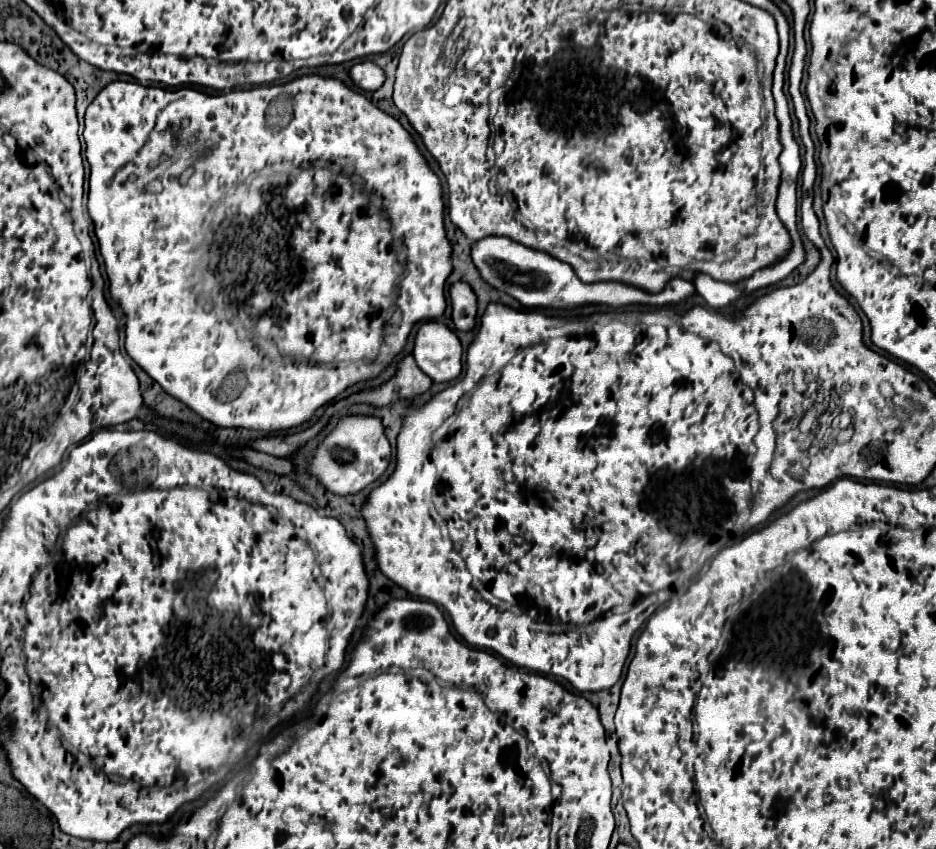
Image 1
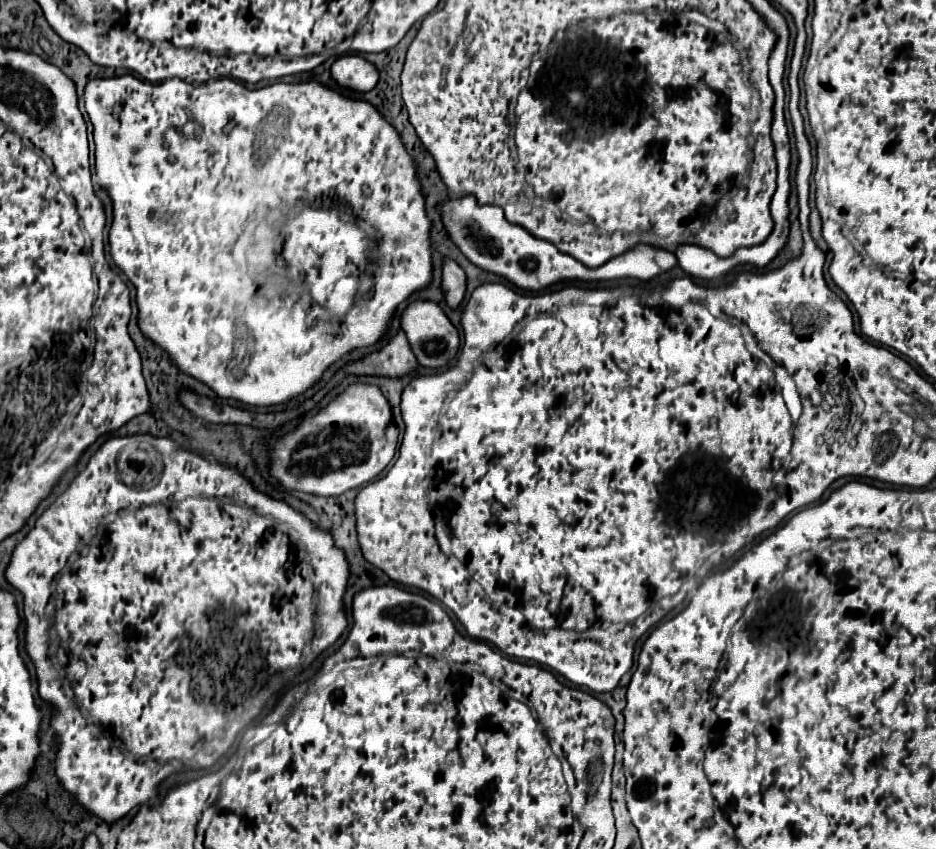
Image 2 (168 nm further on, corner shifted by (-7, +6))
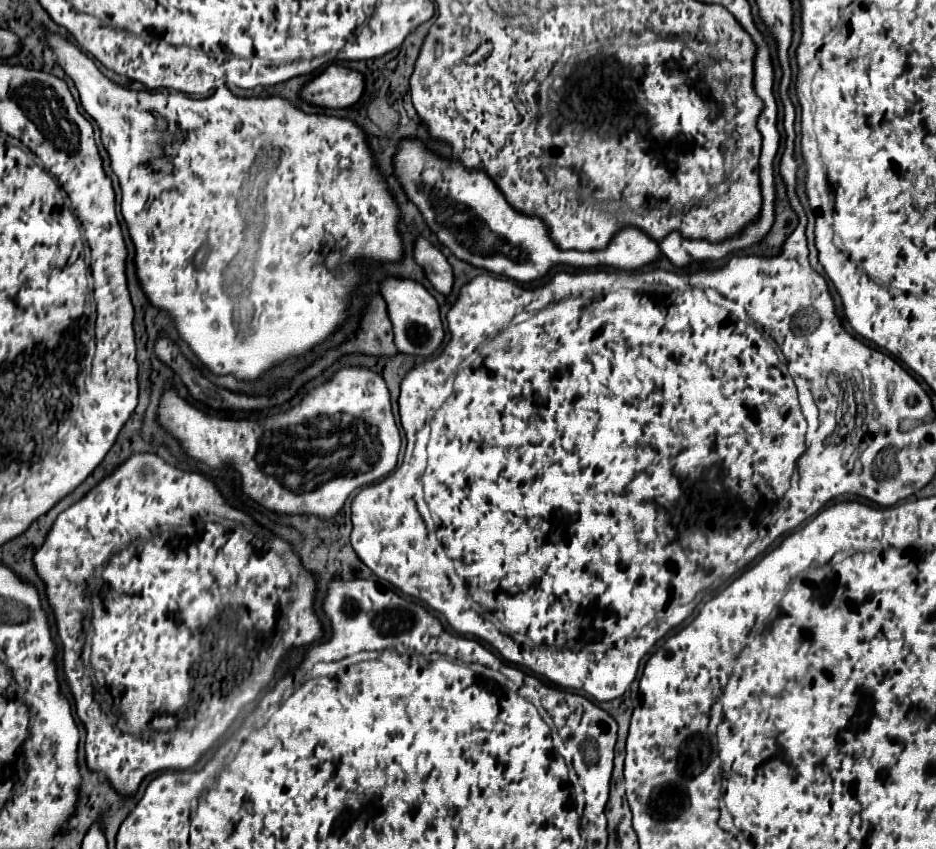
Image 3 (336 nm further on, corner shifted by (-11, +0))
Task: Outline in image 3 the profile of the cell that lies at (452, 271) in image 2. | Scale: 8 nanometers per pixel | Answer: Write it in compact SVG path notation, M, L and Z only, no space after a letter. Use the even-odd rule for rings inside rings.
M417 237L413 245L413 257L423 267L425 277L431 281L431 285L439 293L449 295L453 287L453 271L445 255L439 249L435 249L425 237Z

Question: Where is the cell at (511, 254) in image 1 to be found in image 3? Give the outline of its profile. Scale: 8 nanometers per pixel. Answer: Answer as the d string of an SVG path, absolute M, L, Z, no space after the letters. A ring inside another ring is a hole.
M403 139L399 143L399 151L395 151L395 177L405 189L405 195L421 211L427 227L457 259L521 283L541 279L555 265L609 265L613 269L633 271L655 261L661 253L657 241L637 227L623 227L605 251L563 251L555 247L549 227L539 217L515 211L483 169L467 169L457 159L443 159L419 139Z

